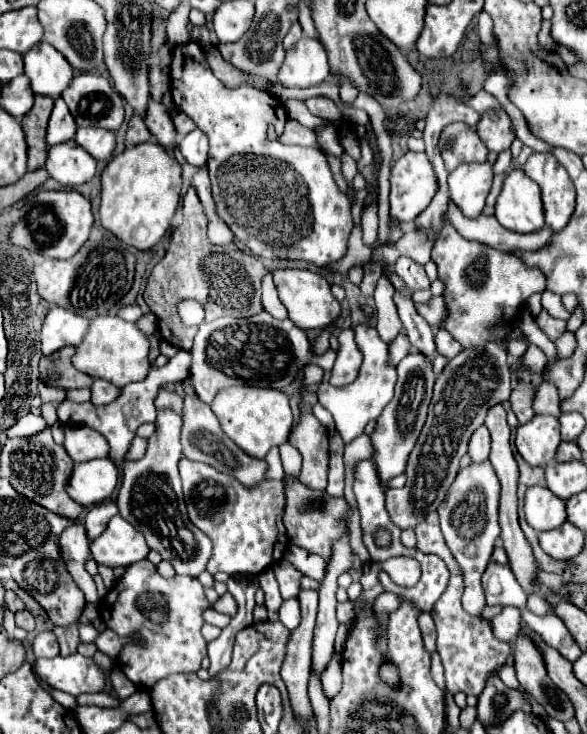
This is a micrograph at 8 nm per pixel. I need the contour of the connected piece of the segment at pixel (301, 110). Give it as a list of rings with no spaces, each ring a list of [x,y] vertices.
[[[288,99],[288,101],[286,101],[286,111],[288,111],[288,117],[290,117],[290,119],[296,119],[296,121],[300,121],[302,125],[312,127],[312,129],[326,123],[324,119],[316,119],[316,115],[308,113],[306,103],[304,103],[304,101],[298,101],[298,99]]]

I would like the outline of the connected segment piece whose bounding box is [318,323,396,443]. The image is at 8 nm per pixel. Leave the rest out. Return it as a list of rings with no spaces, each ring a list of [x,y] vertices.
[[[370,323],[356,325],[356,343],[364,355],[364,363],[360,367],[360,373],[356,381],[352,381],[346,387],[334,387],[332,383],[320,383],[318,385],[318,401],[334,415],[336,429],[344,443],[350,443],[358,435],[362,435],[368,421],[378,419],[382,409],[390,403],[394,395],[394,383],[396,383],[396,369],[388,365],[388,345],[380,339],[376,329]]]

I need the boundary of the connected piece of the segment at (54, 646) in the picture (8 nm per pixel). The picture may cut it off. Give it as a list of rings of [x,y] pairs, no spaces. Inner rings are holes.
[[[44,631],[34,639],[34,655],[40,657],[56,657],[58,655],[58,641],[52,631]]]

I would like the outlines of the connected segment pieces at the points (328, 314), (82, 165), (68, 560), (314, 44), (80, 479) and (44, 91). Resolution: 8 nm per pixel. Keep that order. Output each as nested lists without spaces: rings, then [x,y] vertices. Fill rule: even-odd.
[[[278,269],[272,273],[282,305],[288,309],[288,319],[292,319],[300,329],[324,329],[340,315],[340,301],[332,295],[330,283],[308,269]]]
[[[76,141],[50,147],[44,167],[64,187],[78,187],[96,175],[96,159]]]
[[[82,523],[70,525],[68,529],[64,529],[64,533],[60,537],[62,559],[64,559],[72,579],[84,591],[88,603],[100,603],[98,593],[96,593],[96,583],[94,583],[92,575],[84,569],[86,561],[90,559],[90,547],[88,545],[90,543],[88,543],[86,529],[84,529]]]
[[[302,37],[292,49],[286,51],[284,65],[278,81],[284,87],[312,87],[330,75],[328,55],[318,39]]]
[[[108,457],[84,461],[74,465],[68,483],[68,495],[82,507],[92,507],[104,503],[114,493],[116,485],[118,485],[118,469]]]
[[[46,41],[38,43],[24,55],[24,73],[36,95],[58,99],[74,77],[72,65]]]

